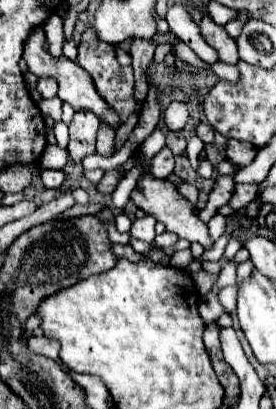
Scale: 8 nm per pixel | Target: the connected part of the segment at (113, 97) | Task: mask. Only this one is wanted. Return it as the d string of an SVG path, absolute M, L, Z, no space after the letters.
M87 28L81 36L79 42L79 56L77 56L77 64L81 68L85 68L89 72L89 76L95 82L97 92L101 94L101 98L105 98L105 102L109 104L111 110L115 110L119 114L119 124L127 122L127 118L131 114L135 114L139 102L135 98L135 78L133 78L133 68L125 68L117 62L117 54L115 48L111 44L105 42L93 42L93 32Z

